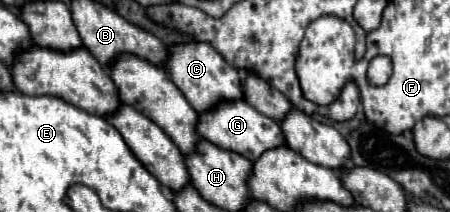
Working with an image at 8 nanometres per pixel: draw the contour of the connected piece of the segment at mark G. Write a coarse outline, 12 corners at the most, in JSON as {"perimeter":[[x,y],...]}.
{"perimeter":[[245,100],[201,112],[197,132],[251,162],[285,142]]}

